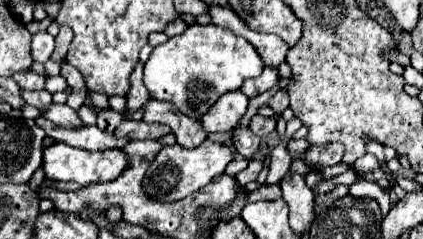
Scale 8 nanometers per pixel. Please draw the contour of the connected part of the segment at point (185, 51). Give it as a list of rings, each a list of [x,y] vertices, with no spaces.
[[[209,23],[189,25],[181,35],[157,45],[145,63],[143,81],[153,99],[169,101],[187,117],[201,119],[223,93],[239,89],[245,79],[257,77],[261,71],[263,61],[249,41]]]

